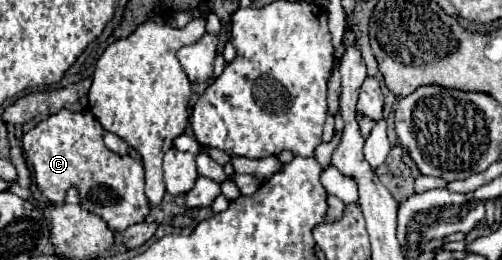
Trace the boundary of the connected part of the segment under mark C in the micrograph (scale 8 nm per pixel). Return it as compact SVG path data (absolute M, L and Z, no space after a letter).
M60 110L36 128L24 134L22 144L26 160L34 166L36 184L50 202L62 202L70 186L80 190L84 208L102 216L112 230L124 232L128 226L142 222L150 212L144 196L144 166L130 154L114 154L104 144L104 126L90 110Z

